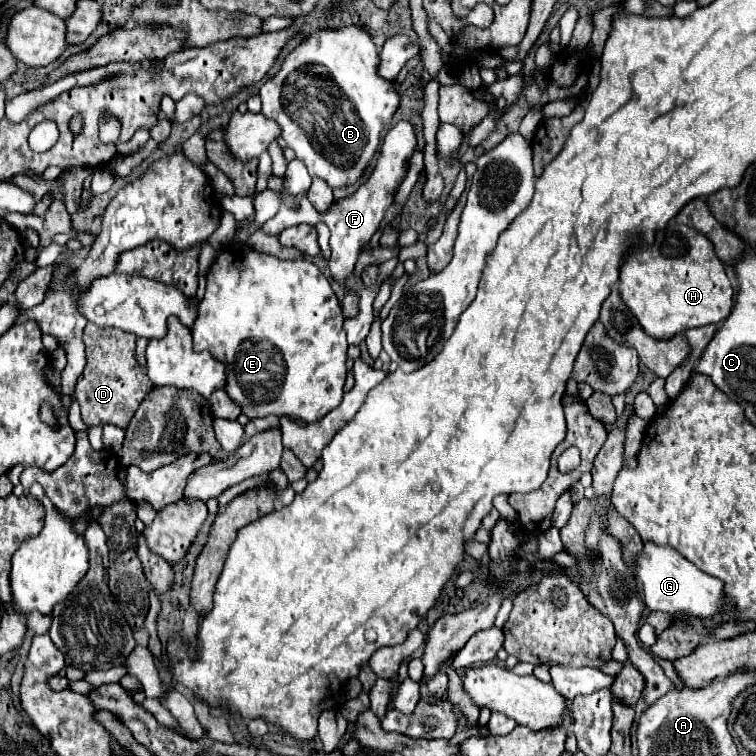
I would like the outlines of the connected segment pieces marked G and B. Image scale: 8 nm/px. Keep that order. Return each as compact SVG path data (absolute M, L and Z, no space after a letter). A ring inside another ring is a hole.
M643 541L643 551L635 557L635 577L641 583L643 603L653 611L685 613L693 617L711 617L719 607L727 607L723 595L723 583L715 577L699 571L693 563L683 561L669 545L657 545Z
M351 25L337 31L321 29L305 39L283 61L281 71L263 83L259 97L263 101L263 115L275 119L283 129L283 139L291 147L309 171L311 177L323 179L331 189L355 185L369 167L377 147L381 131L391 123L393 113L399 107L399 95L391 89L391 83L379 75L379 49L371 41L369 33Z

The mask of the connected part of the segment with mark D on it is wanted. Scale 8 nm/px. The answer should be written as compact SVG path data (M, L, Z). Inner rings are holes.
M91 323L85 325L83 341L87 365L77 383L75 395L81 405L81 417L89 427L109 423L125 429L145 395L153 389L147 369L135 359L135 339L135 335L123 333L121 329L99 329Z

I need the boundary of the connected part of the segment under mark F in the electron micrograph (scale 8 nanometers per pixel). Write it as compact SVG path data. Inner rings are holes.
M403 119L399 121L395 127L391 127L383 139L381 145L381 155L377 159L377 165L371 173L371 177L347 199L337 201L337 205L333 203L329 211L323 213L323 223L327 223L327 227L331 229L331 259L329 259L329 269L331 275L343 283L347 279L347 275L353 273L355 269L355 261L361 253L361 249L369 243L369 239L373 237L373 233L379 229L379 223L383 219L385 209L393 203L395 197L395 189L399 187L399 181L403 181L405 173L407 173L407 165L411 155L417 149L417 133L411 121Z

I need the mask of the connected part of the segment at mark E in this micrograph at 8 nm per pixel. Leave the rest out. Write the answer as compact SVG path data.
M241 245L239 249L227 251L227 261L231 257L231 263L227 263L225 267L219 267L215 273L215 283L207 283L207 291L203 301L199 303L199 315L193 327L193 347L197 351L209 351L215 357L219 357L219 361L225 363L227 367L227 385L225 391L227 395L241 407L241 411L249 417L265 417L265 415L277 415L277 417L295 417L301 419L305 423L313 423L319 417L323 417L325 413L329 413L331 409L335 409L339 405L339 401L343 399L343 385L345 385L345 377L347 377L347 369L345 369L345 361L347 361L347 339L345 339L345 331L343 331L343 313L341 313L341 305L339 299L335 297L329 281L325 279L325 275L307 259L291 259L291 261L281 261L277 257L265 255L265 253L257 253L255 249L251 249L249 245Z

